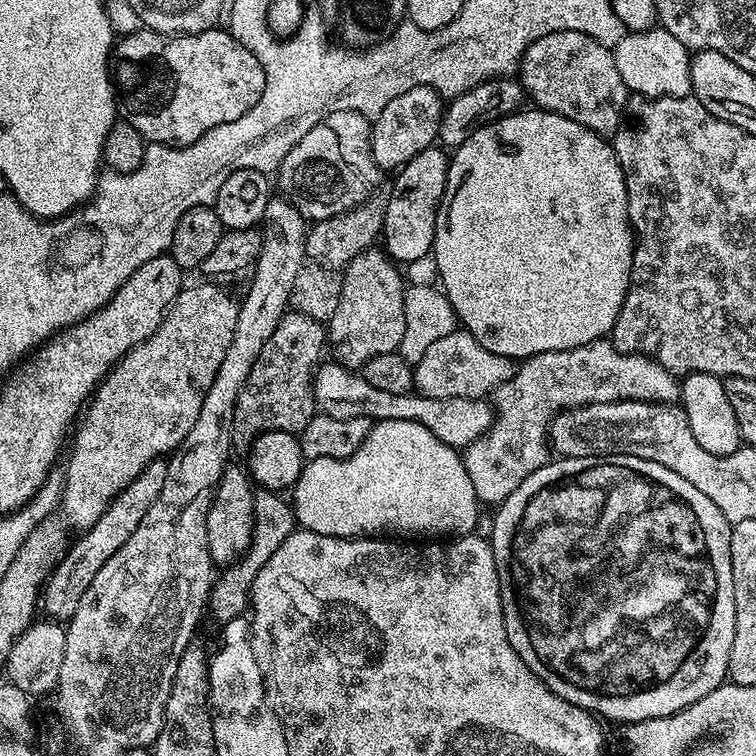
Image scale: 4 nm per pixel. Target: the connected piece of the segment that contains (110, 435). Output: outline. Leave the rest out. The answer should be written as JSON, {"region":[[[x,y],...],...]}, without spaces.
{"region":[[[204,283],[208,284],[196,284],[193,288],[188,288],[189,286],[181,287],[180,293],[176,295],[176,300],[168,309],[164,321],[158,326],[158,330],[149,340],[143,340],[139,346],[130,349],[122,359],[116,361],[115,368],[101,380],[99,388],[92,393],[87,401],[86,411],[74,432],[76,442],[72,446],[72,453],[68,456],[68,469],[62,472],[64,490],[60,493],[58,516],[64,519],[66,527],[80,528],[79,530],[92,528],[94,522],[98,522],[98,518],[102,518],[102,514],[114,502],[116,495],[122,490],[126,490],[126,486],[130,486],[130,482],[137,480],[144,467],[151,460],[159,460],[175,452],[183,443],[186,434],[194,426],[194,418],[198,418],[198,410],[202,410],[202,398],[206,398],[206,390],[210,390],[210,382],[214,382],[214,374],[218,374],[218,366],[222,366],[222,358],[226,358],[226,349],[230,346],[230,338],[234,338],[234,326],[238,322],[238,310],[240,309],[237,297],[234,298],[226,289],[219,288],[216,285],[219,283]]]}

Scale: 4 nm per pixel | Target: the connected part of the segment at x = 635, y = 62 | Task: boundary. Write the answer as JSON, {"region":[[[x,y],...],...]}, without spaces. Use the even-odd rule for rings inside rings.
{"region":[[[655,26],[645,32],[628,32],[615,44],[612,57],[629,93],[653,98],[692,95],[690,50],[664,28]]]}

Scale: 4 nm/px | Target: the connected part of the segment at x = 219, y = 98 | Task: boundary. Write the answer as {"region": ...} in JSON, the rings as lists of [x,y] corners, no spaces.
{"region":[[[210,28],[205,30],[205,32],[192,35],[164,35],[149,30],[141,30],[129,36],[119,37],[118,43],[114,48],[114,84],[118,89],[119,115],[125,121],[128,121],[130,126],[134,126],[134,129],[144,136],[145,141],[153,144],[179,146],[181,144],[192,144],[199,136],[206,134],[206,130],[210,130],[214,126],[222,126],[226,122],[234,122],[238,118],[242,118],[242,114],[246,114],[246,110],[250,110],[254,106],[254,102],[258,102],[258,98],[262,98],[264,71],[256,55],[250,50],[240,47],[240,43],[227,30]]]}

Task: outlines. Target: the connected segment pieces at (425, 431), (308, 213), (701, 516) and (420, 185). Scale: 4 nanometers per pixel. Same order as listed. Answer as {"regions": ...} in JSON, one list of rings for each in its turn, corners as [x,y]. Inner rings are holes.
{"regions":[[[[382,420],[373,423],[362,446],[358,446],[358,450],[354,450],[354,454],[350,454],[344,460],[338,458],[308,460],[300,472],[300,477],[296,480],[295,488],[291,489],[290,503],[292,513],[296,515],[296,523],[303,531],[337,536],[347,540],[353,538],[444,538],[449,534],[467,536],[477,531],[476,523],[479,522],[480,511],[482,511],[480,499],[474,494],[474,482],[470,482],[470,474],[466,474],[463,455],[457,449],[446,446],[446,442],[438,439],[426,426],[418,422],[402,422],[401,420]]],[[[354,109],[336,110],[322,118],[282,158],[274,180],[280,183],[279,195],[294,205],[305,221],[315,222],[342,214],[364,203],[381,187],[382,169],[374,162],[370,150],[372,125],[369,117]]],[[[597,456],[591,466],[583,468],[586,469],[577,476],[564,476],[557,484],[552,484],[551,467],[534,470],[534,474],[530,474],[530,478],[526,478],[522,486],[518,486],[518,490],[514,490],[514,494],[510,494],[510,498],[506,498],[495,509],[496,517],[492,520],[490,543],[494,562],[498,566],[502,614],[508,612],[506,638],[510,646],[514,646],[518,658],[522,658],[522,662],[530,666],[532,673],[554,695],[605,721],[635,722],[673,716],[675,712],[682,711],[686,706],[698,702],[698,698],[720,687],[728,675],[730,646],[734,646],[736,629],[734,574],[730,562],[731,527],[722,510],[718,510],[718,506],[714,506],[714,502],[710,502],[710,498],[706,498],[702,490],[690,486],[685,480],[678,480],[674,470],[666,470],[666,466],[658,466],[657,463],[648,461],[642,463],[633,456]],[[604,544],[617,547],[616,556],[620,559],[608,569],[604,569]],[[560,676],[568,676],[568,680],[580,680],[580,684],[584,684],[584,676],[588,676],[588,692],[580,692],[580,688],[572,688],[572,684],[560,685]]],[[[433,146],[410,158],[410,162],[406,162],[403,168],[395,173],[396,181],[388,192],[382,233],[383,251],[393,260],[407,262],[431,253],[436,233],[436,215],[440,209],[440,199],[446,190],[449,159],[449,153],[443,147]]]]}

